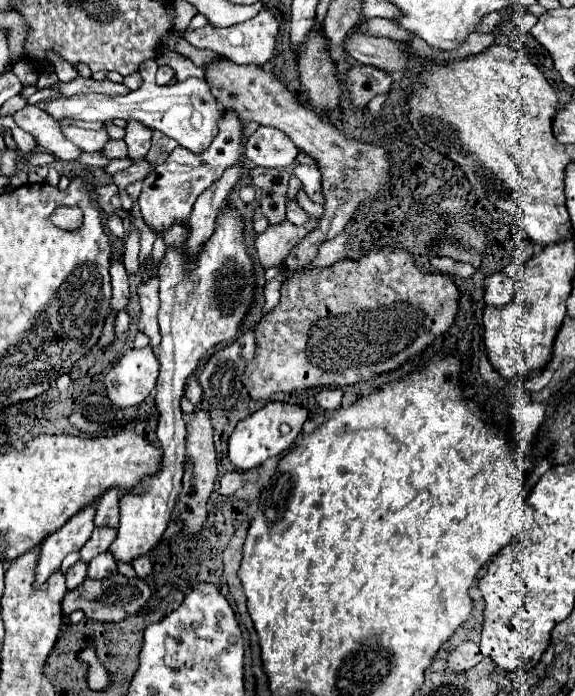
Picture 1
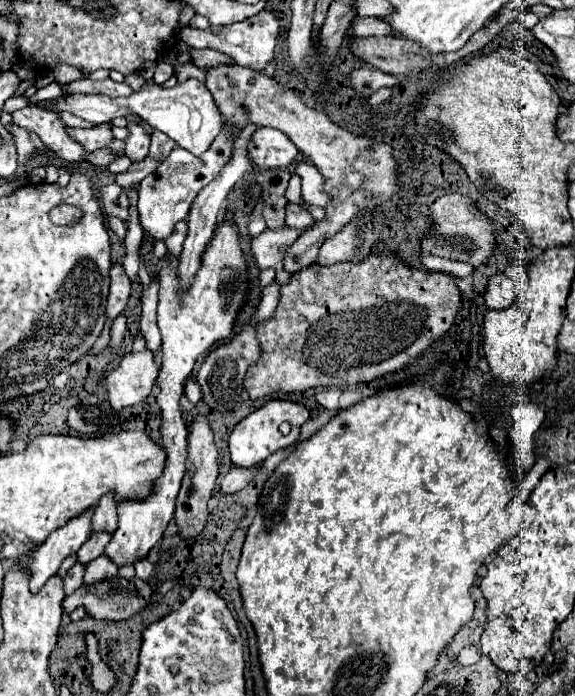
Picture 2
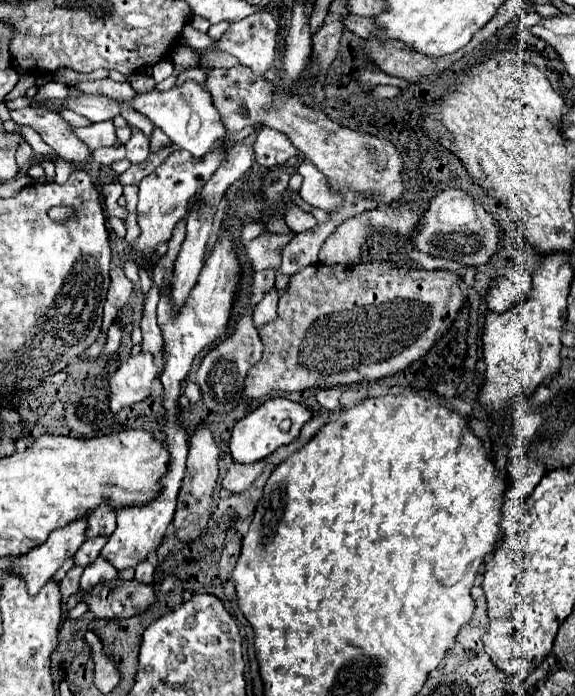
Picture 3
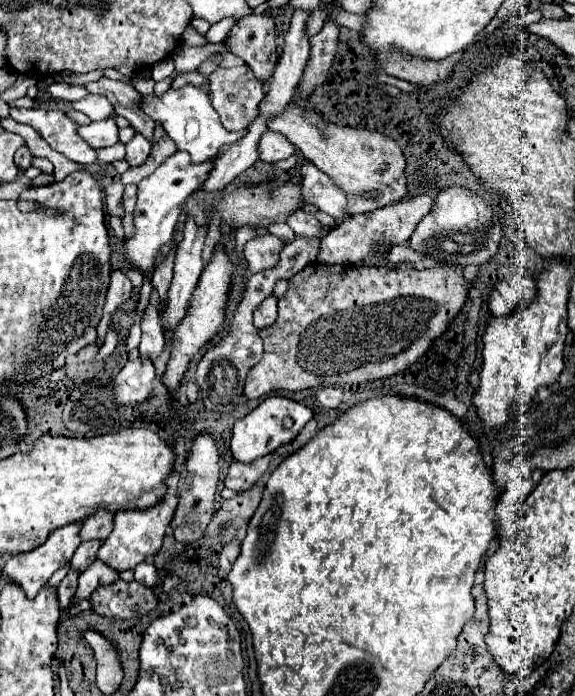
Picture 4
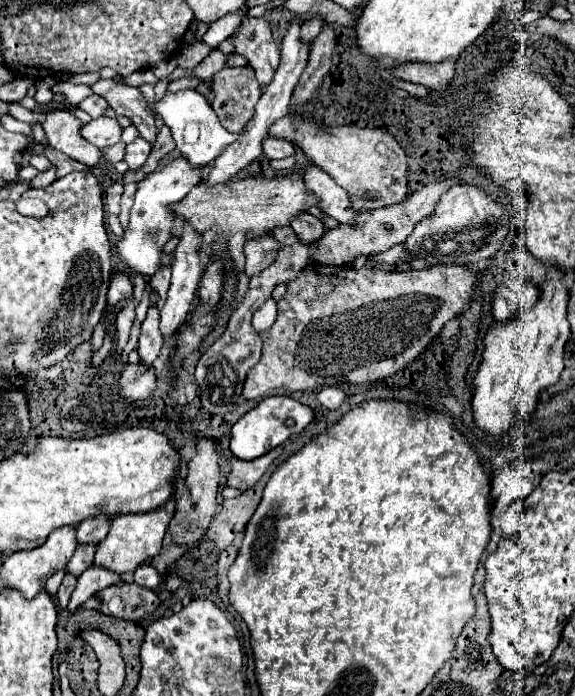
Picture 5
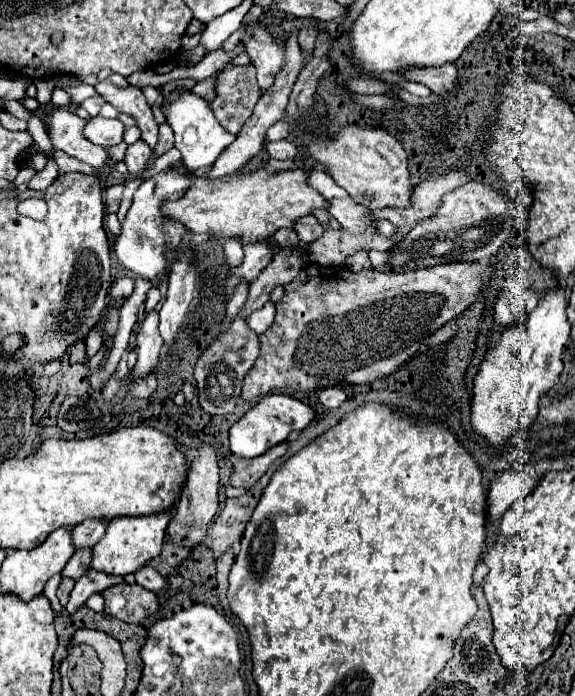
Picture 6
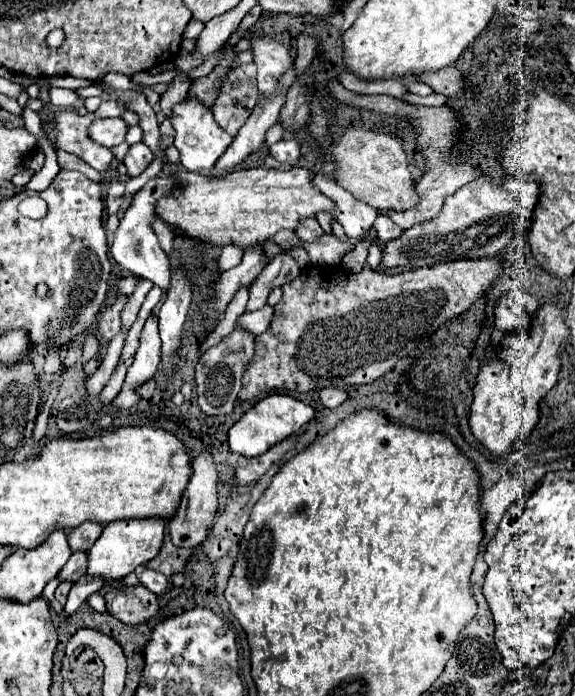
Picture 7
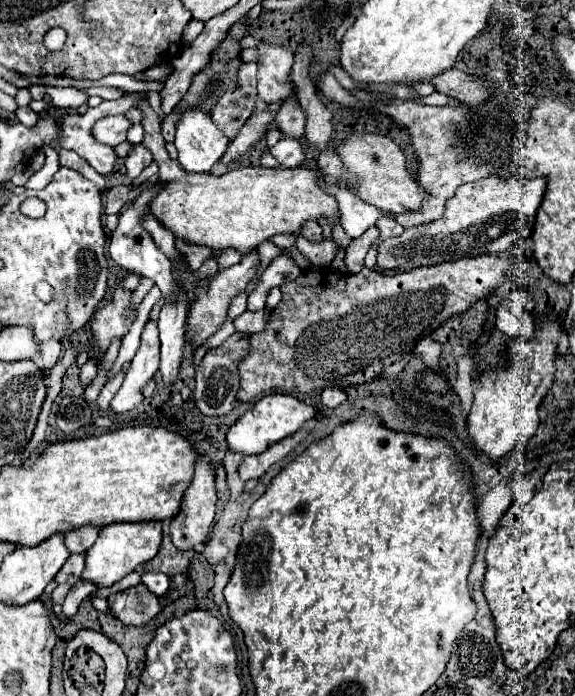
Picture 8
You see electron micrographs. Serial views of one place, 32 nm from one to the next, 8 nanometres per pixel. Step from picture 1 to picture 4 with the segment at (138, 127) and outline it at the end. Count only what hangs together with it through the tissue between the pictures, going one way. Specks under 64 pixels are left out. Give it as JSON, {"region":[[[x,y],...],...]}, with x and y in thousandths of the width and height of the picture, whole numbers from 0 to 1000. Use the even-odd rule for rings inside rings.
{"region":[[[233,195],[233,201],[226,201],[219,207],[219,233],[237,241],[237,239],[247,239],[261,221],[261,213],[264,207],[250,198],[250,195]]]}

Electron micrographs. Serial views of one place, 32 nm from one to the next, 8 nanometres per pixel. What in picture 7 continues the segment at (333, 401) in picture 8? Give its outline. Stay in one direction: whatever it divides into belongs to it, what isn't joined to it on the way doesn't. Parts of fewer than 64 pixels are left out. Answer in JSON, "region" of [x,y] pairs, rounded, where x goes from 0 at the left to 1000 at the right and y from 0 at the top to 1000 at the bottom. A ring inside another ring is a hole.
{"region":[[[560,557],[560,560],[557,560],[557,575],[560,575],[560,580],[563,580],[567,586],[584,586],[584,583],[591,583],[602,572],[605,572],[602,563],[595,563],[595,560],[588,560],[588,557]]]}

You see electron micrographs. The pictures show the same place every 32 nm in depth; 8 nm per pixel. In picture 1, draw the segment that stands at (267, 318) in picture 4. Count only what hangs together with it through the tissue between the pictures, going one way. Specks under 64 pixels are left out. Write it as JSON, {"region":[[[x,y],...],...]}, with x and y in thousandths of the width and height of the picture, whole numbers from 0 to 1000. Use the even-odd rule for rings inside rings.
{"region":[[[480,397],[473,405],[463,408],[459,414],[459,440],[456,440],[456,454],[463,454],[487,430],[487,408],[490,408],[490,399]]]}

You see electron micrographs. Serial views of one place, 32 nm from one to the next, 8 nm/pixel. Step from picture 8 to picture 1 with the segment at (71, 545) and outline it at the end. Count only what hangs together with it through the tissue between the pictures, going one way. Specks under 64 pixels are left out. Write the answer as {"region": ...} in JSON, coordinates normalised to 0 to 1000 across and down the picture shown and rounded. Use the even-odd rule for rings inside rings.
{"region":[[[191,701],[181,713],[174,713],[163,741],[167,759],[205,759],[205,721],[209,710],[202,707],[202,701]]]}

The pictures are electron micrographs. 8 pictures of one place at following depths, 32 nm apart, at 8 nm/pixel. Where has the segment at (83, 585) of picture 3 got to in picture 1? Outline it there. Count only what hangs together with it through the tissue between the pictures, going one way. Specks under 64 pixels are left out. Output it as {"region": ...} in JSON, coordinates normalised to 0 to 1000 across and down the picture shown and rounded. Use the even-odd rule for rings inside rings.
{"region":[[[177,793],[174,799],[167,799],[157,810],[153,810],[153,833],[177,833],[188,830],[191,825],[202,822],[202,807],[195,805],[195,799],[188,799],[184,793]]]}

